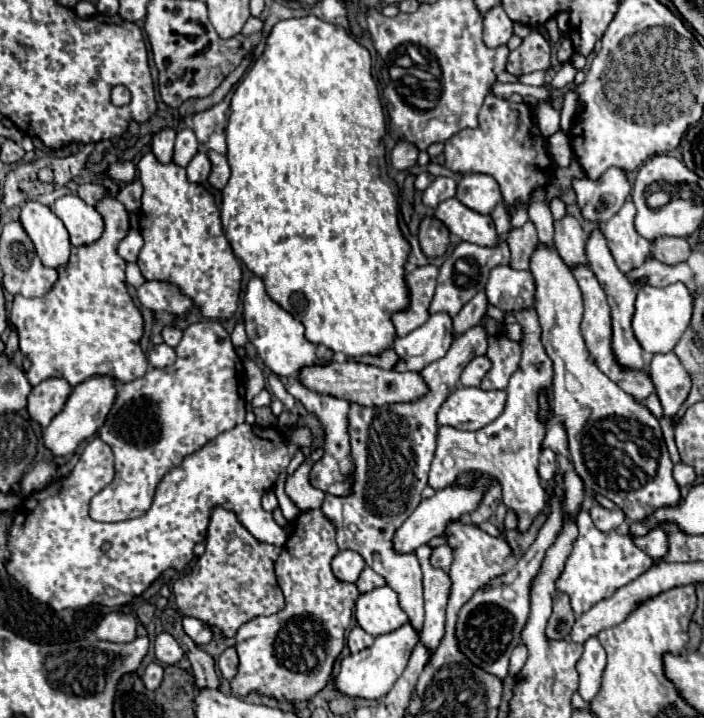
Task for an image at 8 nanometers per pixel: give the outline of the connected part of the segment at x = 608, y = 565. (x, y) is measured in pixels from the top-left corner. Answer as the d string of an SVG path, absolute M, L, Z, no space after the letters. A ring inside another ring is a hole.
M582 510L576 518L578 524L578 540L574 542L572 554L566 562L566 568L562 576L558 578L558 590L566 592L572 600L572 606L594 606L604 598L610 598L618 588L626 586L628 582L636 580L640 574L644 574L654 560L640 550L630 536L622 536L620 532L600 532L586 510Z

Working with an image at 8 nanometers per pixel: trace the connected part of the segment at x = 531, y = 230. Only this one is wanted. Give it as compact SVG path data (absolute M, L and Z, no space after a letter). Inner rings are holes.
M528 220L524 226L512 228L506 234L506 242L508 242L508 248L512 252L510 266L518 268L518 270L528 270L530 252L534 252L534 244L538 244L538 236L536 236L534 224Z

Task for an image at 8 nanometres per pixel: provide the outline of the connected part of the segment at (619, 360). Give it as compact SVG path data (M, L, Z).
M600 228L592 230L588 240L586 240L586 258L588 258L592 272L598 276L598 280L600 280L606 296L608 296L608 304L612 308L612 352L614 352L616 364L620 364L622 368L628 368L628 370L644 370L646 368L644 350L632 332L632 314L634 314L636 290L634 290L634 284L628 280L628 276L618 270Z

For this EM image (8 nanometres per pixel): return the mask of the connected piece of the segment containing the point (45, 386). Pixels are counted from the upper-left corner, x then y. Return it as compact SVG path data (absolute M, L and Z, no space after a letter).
M50 378L50 380L40 382L38 386L32 388L28 396L26 408L28 408L30 418L36 420L42 428L46 428L50 420L64 408L70 392L72 388L70 384L66 384L66 380Z

